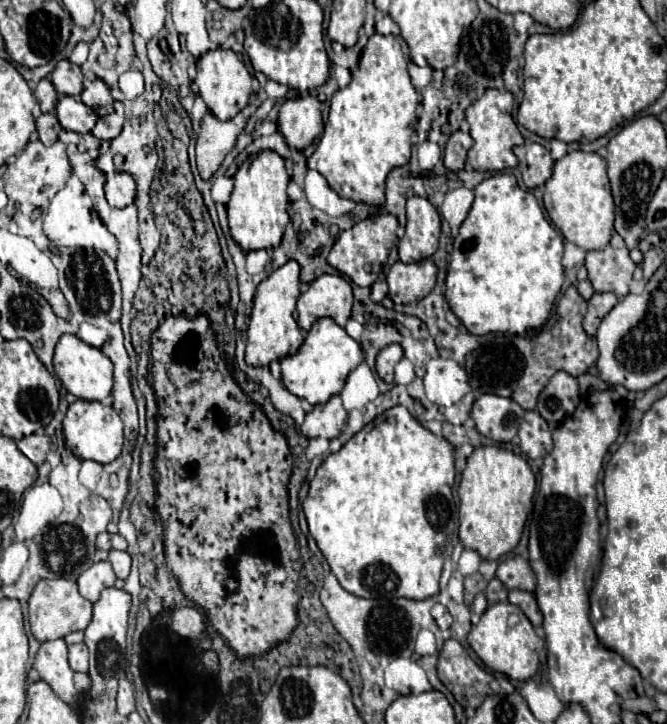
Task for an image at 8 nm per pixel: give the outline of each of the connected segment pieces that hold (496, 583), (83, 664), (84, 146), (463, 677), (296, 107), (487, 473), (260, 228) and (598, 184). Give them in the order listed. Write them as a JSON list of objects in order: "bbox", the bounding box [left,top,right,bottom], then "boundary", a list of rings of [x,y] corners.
[{"bbox":[485,578,507,604],"boundary":[[[493,578],[485,590],[487,602],[489,604],[497,604],[497,602],[507,602],[507,588],[503,588],[499,578]]]},{"bbox":[69,642,89,672],"boundary":[[[83,642],[69,646],[69,664],[75,672],[87,672],[87,656],[89,652]]]},{"bbox":[78,132,101,152],"boundary":[[[91,132],[81,135],[80,142],[78,144],[78,150],[80,152],[87,152],[90,149],[98,149],[101,141],[97,139]]]},{"bbox":[437,638,491,708],"boundary":[[[453,638],[439,652],[437,674],[463,708],[477,708],[491,692],[489,674]]]},{"bbox":[277,94,323,150],"boundary":[[[309,94],[287,100],[279,110],[277,128],[291,150],[303,150],[323,132],[321,102]]]},{"bbox":[459,446,535,560],"boundary":[[[479,446],[467,458],[459,484],[459,538],[465,548],[477,550],[485,560],[511,552],[523,532],[533,506],[535,474],[525,458],[501,446]]]},{"bbox":[227,152,289,252],"boundary":[[[259,152],[255,156],[249,156],[239,166],[235,174],[235,188],[227,204],[227,214],[231,236],[243,248],[243,252],[261,248],[271,250],[281,244],[283,230],[289,224],[287,184],[289,176],[285,170],[285,160],[277,152]]]},{"bbox":[543,150,615,250],"boundary":[[[575,150],[561,160],[555,160],[553,174],[545,182],[543,202],[549,218],[559,226],[567,242],[573,242],[583,250],[601,250],[609,244],[615,204],[607,178],[607,162],[597,152]]]}]

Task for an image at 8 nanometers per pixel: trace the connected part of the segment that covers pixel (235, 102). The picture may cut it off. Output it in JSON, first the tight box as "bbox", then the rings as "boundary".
{"bbox":[197,50,251,120],"boundary":[[[209,50],[197,60],[197,94],[205,100],[209,112],[219,120],[231,120],[231,116],[237,116],[247,106],[251,96],[251,80],[249,70],[233,50]]]}

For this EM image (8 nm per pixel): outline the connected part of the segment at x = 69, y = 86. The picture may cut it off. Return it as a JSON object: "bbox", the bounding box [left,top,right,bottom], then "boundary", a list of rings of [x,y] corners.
{"bbox":[51,60,83,98],"boundary":[[[61,60],[55,66],[55,70],[51,74],[51,82],[61,96],[77,98],[83,92],[83,72],[77,64],[71,64],[69,60]]]}

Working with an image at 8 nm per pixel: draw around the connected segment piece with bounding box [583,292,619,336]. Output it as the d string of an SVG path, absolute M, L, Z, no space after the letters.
M595 292L589 300L589 308L587 308L587 316L583 320L583 328L587 330L587 334L595 334L597 326L601 324L601 320L609 314L609 310L617 304L617 296L613 292Z

